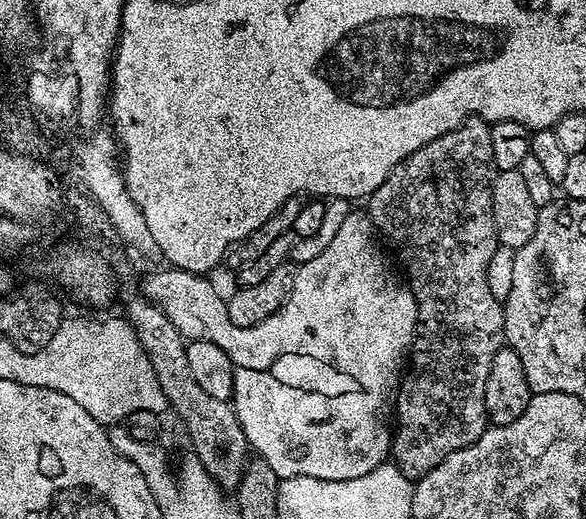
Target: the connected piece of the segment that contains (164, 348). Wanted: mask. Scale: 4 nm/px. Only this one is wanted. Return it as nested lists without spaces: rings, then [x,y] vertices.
[[[135,294],[126,304],[125,319],[136,330],[140,338],[140,346],[144,346],[144,354],[148,354],[148,362],[152,362],[152,370],[156,373],[156,382],[160,382],[160,390],[164,390],[167,405],[182,419],[186,432],[190,435],[193,455],[204,466],[211,478],[223,490],[237,489],[242,481],[242,471],[248,463],[248,445],[246,435],[234,413],[230,400],[212,398],[212,394],[204,394],[204,389],[196,383],[192,369],[188,363],[187,340],[180,330],[168,322],[168,314],[160,310],[141,294]]]

